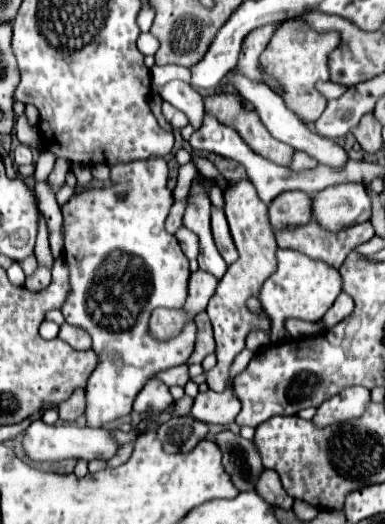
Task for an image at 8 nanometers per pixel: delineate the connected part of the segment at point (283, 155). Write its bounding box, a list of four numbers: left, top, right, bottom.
[205,95,295,167]

